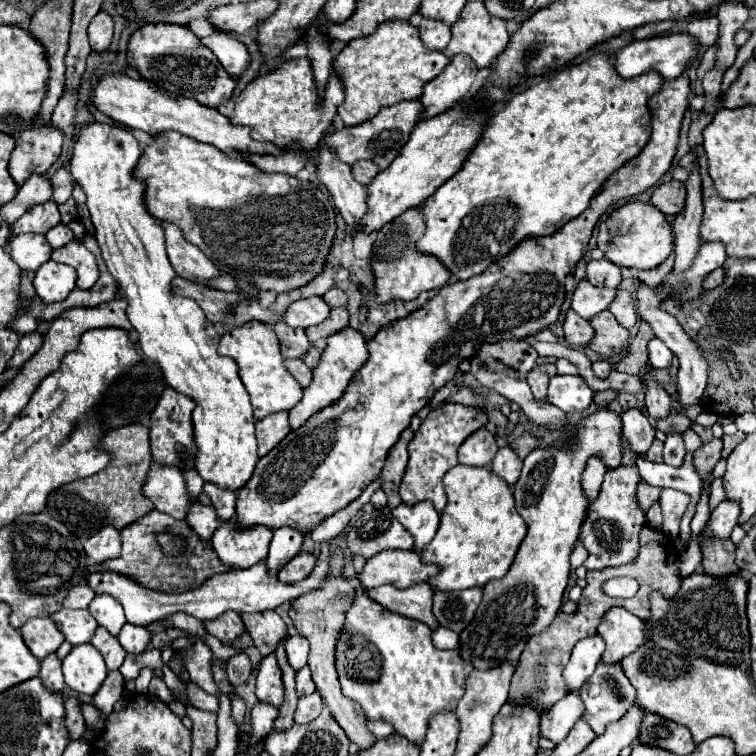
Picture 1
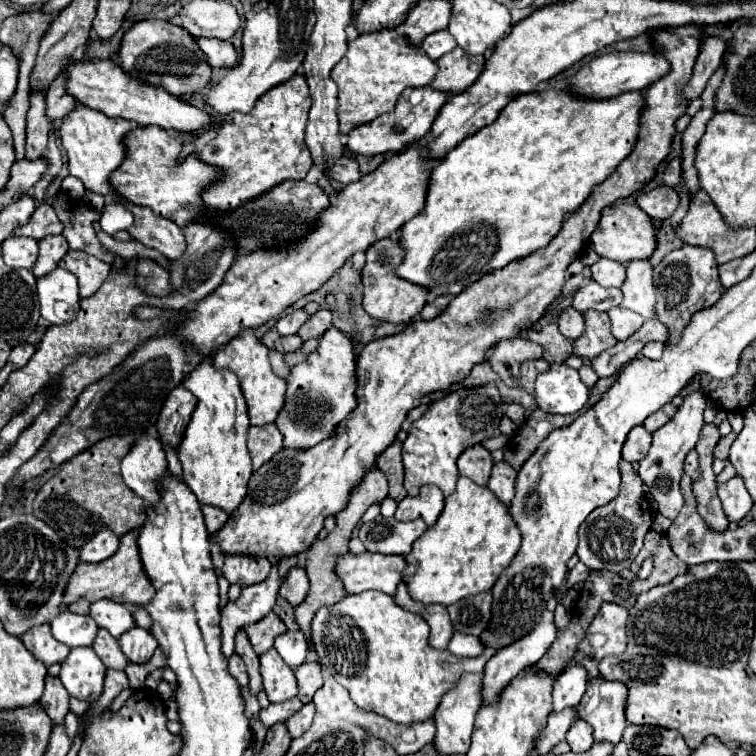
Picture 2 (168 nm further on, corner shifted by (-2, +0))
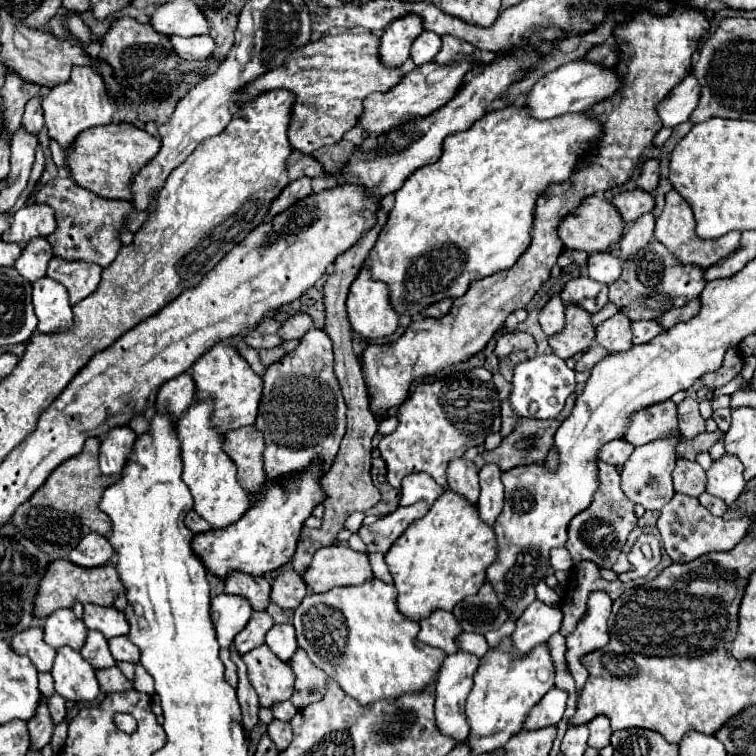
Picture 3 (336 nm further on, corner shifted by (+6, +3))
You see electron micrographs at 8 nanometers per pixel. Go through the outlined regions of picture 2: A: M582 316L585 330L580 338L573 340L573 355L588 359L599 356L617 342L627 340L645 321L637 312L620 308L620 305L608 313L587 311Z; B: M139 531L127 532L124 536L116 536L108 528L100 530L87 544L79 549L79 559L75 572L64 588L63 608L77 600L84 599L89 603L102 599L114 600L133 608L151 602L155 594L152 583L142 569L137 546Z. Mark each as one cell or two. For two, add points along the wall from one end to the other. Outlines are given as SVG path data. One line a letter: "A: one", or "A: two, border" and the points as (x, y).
A: two, border (607, 313), (611, 334), (617, 341)
B: two, border (120, 537), (119, 546), (109, 558), (96, 563), (81, 561)

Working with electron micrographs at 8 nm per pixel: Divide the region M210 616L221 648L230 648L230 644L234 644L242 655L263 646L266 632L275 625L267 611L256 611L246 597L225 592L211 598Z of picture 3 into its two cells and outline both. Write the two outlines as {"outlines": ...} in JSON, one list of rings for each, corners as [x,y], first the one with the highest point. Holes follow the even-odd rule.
{"outlines":[[[[222,593],[211,598],[210,616],[214,624],[218,644],[221,648],[230,648],[233,639],[246,627],[255,609],[250,604],[250,600],[241,595]]],[[[254,611],[246,627],[236,635],[233,644],[240,654],[248,654],[252,649],[265,644],[266,632],[269,631],[275,621],[267,611]]]]}

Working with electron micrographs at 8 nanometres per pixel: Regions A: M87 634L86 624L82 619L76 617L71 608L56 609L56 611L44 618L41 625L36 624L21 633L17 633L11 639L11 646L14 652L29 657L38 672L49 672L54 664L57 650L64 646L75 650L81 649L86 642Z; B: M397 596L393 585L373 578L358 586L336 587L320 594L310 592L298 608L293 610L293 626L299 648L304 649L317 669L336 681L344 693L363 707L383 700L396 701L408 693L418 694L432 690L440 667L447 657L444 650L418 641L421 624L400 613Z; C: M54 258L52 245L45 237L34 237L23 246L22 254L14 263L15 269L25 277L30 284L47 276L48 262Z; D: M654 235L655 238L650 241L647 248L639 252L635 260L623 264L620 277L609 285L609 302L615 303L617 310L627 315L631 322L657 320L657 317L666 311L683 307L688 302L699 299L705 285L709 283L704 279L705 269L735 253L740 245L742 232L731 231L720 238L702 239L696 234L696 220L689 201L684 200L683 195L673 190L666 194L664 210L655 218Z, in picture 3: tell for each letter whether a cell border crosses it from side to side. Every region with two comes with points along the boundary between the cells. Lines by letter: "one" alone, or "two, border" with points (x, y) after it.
A: two, border (41, 624), (43, 640), (56, 650)
B: one
C: one
D: two, border (654, 238), (659, 240), (681, 262), (698, 264), (704, 269)

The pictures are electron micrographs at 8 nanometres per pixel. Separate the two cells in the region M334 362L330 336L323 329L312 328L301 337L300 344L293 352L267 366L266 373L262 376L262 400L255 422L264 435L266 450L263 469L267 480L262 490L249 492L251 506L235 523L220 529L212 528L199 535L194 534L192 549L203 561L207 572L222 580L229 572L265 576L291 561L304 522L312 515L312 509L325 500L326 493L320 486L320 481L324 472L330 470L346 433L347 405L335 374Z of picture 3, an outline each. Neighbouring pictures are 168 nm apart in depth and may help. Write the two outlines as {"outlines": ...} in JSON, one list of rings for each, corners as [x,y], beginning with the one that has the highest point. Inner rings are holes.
{"outlines":[[[[312,328],[301,337],[300,344],[293,352],[282,357],[277,363],[267,366],[262,376],[262,400],[258,408],[256,427],[264,435],[263,469],[267,479],[280,479],[303,471],[315,460],[322,460],[323,472],[328,472],[338,454],[341,441],[346,433],[347,405],[343,398],[334,369],[333,343],[323,329]]],[[[318,459],[295,475],[267,479],[262,490],[249,492],[251,506],[235,523],[194,534],[192,549],[203,561],[207,572],[222,580],[229,572],[265,576],[289,563],[296,552],[304,522],[312,515],[312,509],[325,500],[326,493],[320,486],[322,470],[322,460]]]]}

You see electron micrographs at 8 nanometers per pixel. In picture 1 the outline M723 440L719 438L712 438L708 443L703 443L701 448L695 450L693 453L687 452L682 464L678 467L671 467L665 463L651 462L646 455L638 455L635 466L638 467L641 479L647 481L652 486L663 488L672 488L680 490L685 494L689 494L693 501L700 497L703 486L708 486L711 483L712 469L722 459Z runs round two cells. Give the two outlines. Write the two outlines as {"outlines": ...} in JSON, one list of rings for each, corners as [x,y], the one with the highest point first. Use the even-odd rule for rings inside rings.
{"outlines":[[[[714,437],[693,452],[693,464],[698,475],[700,475],[700,479],[703,480],[704,486],[708,486],[713,480],[711,476],[712,469],[722,459],[722,449],[723,440]]],[[[687,452],[680,466],[671,467],[665,463],[651,462],[646,455],[638,455],[635,466],[638,467],[641,479],[652,486],[680,490],[696,501],[704,485],[693,459],[693,453]]]]}

